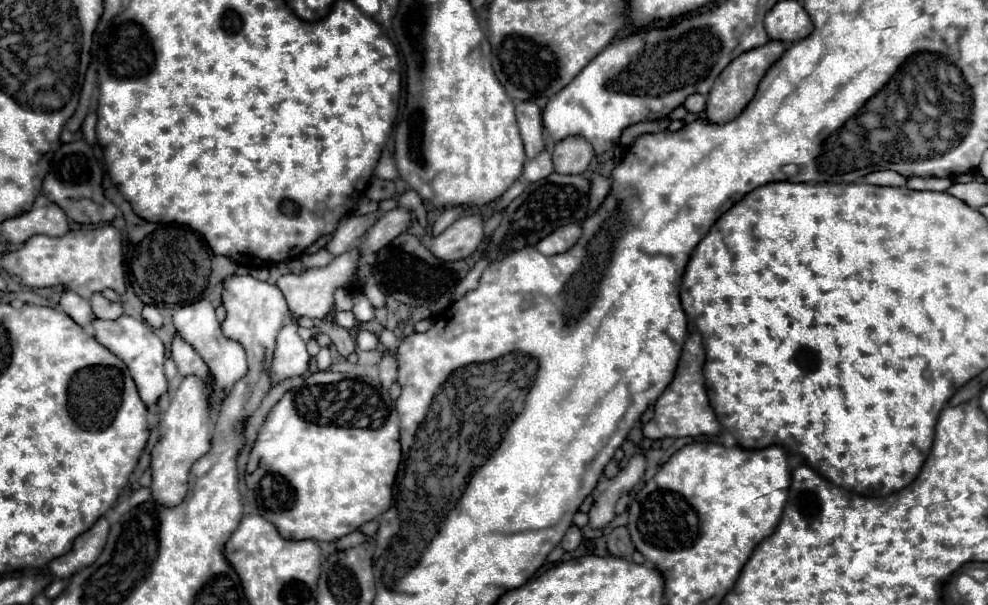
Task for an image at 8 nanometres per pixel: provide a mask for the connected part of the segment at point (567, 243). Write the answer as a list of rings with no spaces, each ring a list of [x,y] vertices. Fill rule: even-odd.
[[[565,224],[565,226],[559,226],[557,230],[553,230],[551,234],[547,234],[545,238],[541,238],[537,242],[537,250],[545,256],[565,252],[577,242],[579,236],[581,236],[581,226],[579,224]]]

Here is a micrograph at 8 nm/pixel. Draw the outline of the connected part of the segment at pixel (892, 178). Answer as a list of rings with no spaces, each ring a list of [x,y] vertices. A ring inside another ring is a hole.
[[[891,170],[871,172],[863,178],[863,182],[873,184],[873,186],[905,186],[905,178],[897,172],[891,172]]]

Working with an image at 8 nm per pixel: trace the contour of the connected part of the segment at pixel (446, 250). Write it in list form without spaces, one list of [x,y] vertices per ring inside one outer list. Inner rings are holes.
[[[467,214],[455,220],[447,230],[435,236],[429,244],[429,250],[443,260],[461,260],[471,256],[485,238],[483,216]]]

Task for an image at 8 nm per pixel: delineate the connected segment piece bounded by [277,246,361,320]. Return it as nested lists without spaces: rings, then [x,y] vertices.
[[[353,246],[351,250],[339,254],[337,258],[333,258],[333,262],[329,262],[327,266],[321,266],[321,268],[309,268],[305,270],[303,274],[287,274],[287,276],[281,276],[277,280],[277,286],[283,290],[285,298],[287,298],[287,304],[291,308],[291,318],[299,318],[299,316],[309,316],[309,318],[323,318],[327,312],[333,312],[335,310],[335,304],[333,304],[333,294],[337,288],[347,288],[351,278],[355,276],[357,272],[357,266],[359,266],[359,258],[361,258],[361,252],[357,246]]]

